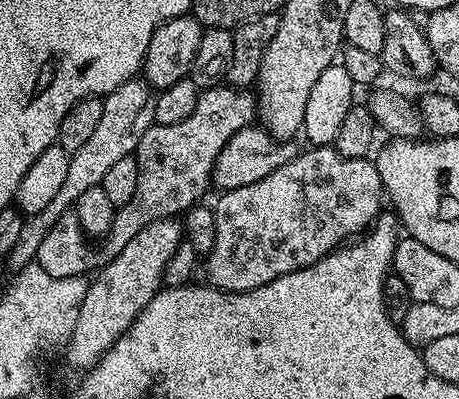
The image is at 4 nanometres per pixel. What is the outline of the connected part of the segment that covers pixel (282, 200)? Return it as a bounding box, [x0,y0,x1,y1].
[202,146,385,292]

